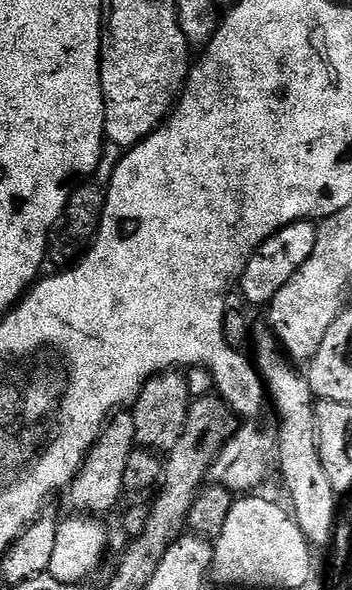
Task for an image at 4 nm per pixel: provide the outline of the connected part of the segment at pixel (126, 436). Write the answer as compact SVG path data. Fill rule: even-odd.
M119 410L107 419L97 441L90 447L82 467L69 485L70 503L78 510L75 512L86 517L102 517L105 511L112 510L121 501L124 496L124 468L135 448L134 416L129 410Z

